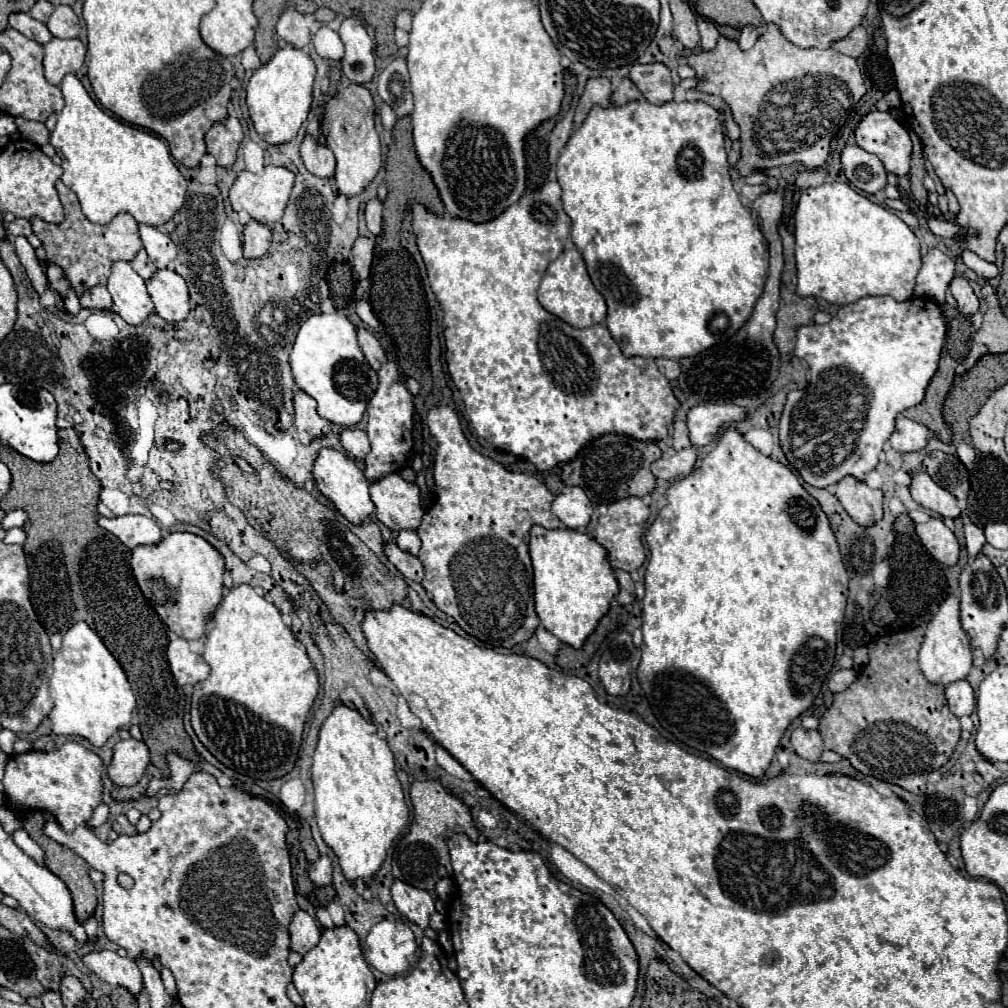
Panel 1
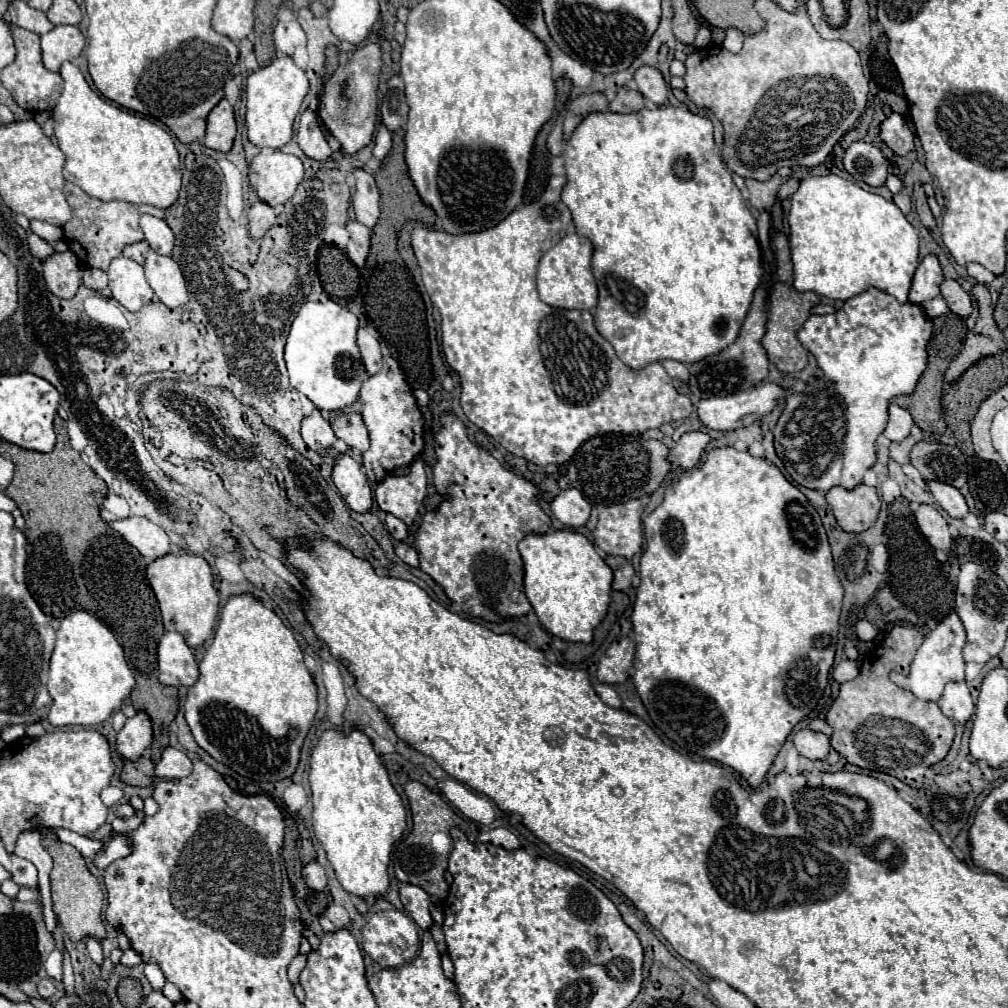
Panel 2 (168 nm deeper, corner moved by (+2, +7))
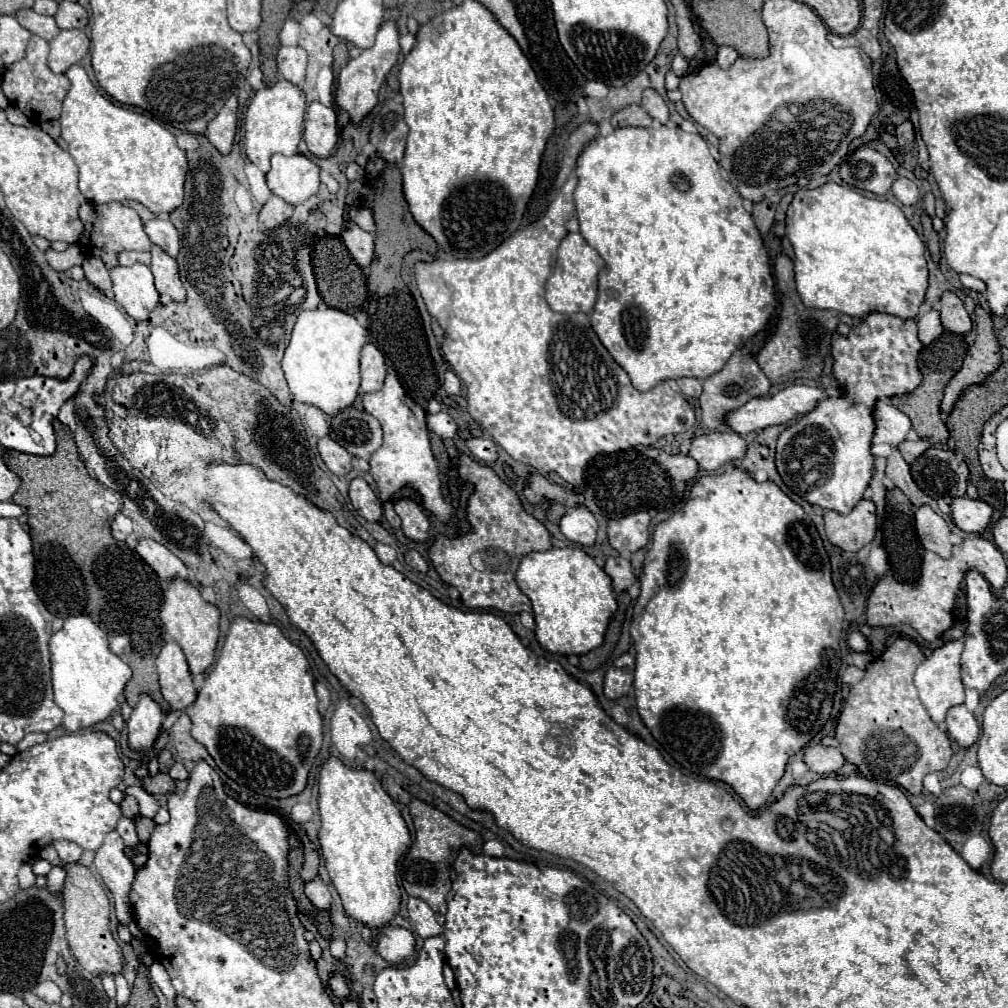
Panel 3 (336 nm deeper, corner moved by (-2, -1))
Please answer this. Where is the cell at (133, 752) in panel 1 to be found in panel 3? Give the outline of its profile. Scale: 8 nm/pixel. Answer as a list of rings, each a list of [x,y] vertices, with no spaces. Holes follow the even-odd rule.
[[[141,695],[139,705],[133,709],[133,713],[127,721],[129,747],[133,751],[149,751],[159,735],[163,717],[165,715],[163,715],[161,707],[151,697]]]

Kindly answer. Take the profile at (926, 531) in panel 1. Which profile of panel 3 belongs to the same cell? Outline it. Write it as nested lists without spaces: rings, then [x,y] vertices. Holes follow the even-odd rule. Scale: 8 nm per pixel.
[[[923,505],[915,513],[915,525],[917,525],[917,535],[927,551],[933,551],[943,559],[951,557],[953,549],[949,541],[951,531],[943,517],[939,517],[929,505]]]

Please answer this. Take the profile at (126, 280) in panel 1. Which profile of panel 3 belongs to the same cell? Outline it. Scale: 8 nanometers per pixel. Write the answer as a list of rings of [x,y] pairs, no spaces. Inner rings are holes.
[[[135,263],[131,267],[119,265],[111,269],[111,279],[115,301],[135,321],[147,321],[149,313],[159,303],[159,293],[153,285],[151,269],[143,263]]]

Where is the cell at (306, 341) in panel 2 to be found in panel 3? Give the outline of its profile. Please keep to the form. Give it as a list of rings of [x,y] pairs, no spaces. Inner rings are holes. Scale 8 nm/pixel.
[[[319,303],[313,311],[301,311],[283,355],[283,371],[295,401],[319,407],[327,415],[351,407],[361,391],[359,353],[367,342],[368,331],[355,317]]]

